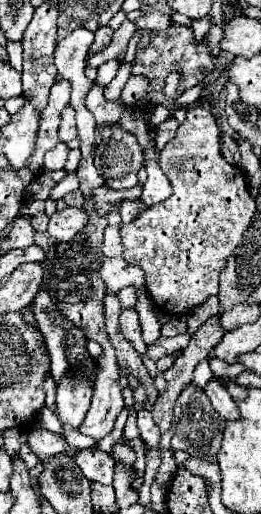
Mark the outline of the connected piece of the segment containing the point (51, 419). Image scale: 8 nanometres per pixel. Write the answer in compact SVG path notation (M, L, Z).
M43 407L41 411L39 411L39 419L40 419L40 426L45 428L53 433L62 435L63 434L63 427L59 423L59 420L47 407Z

